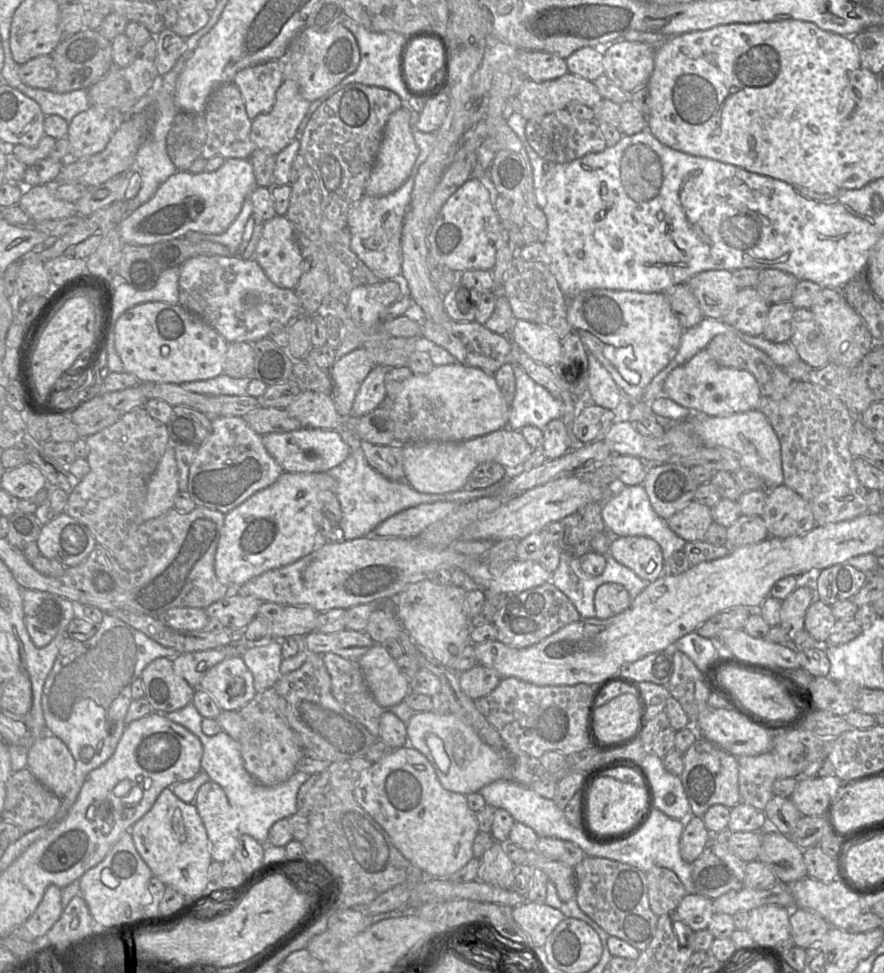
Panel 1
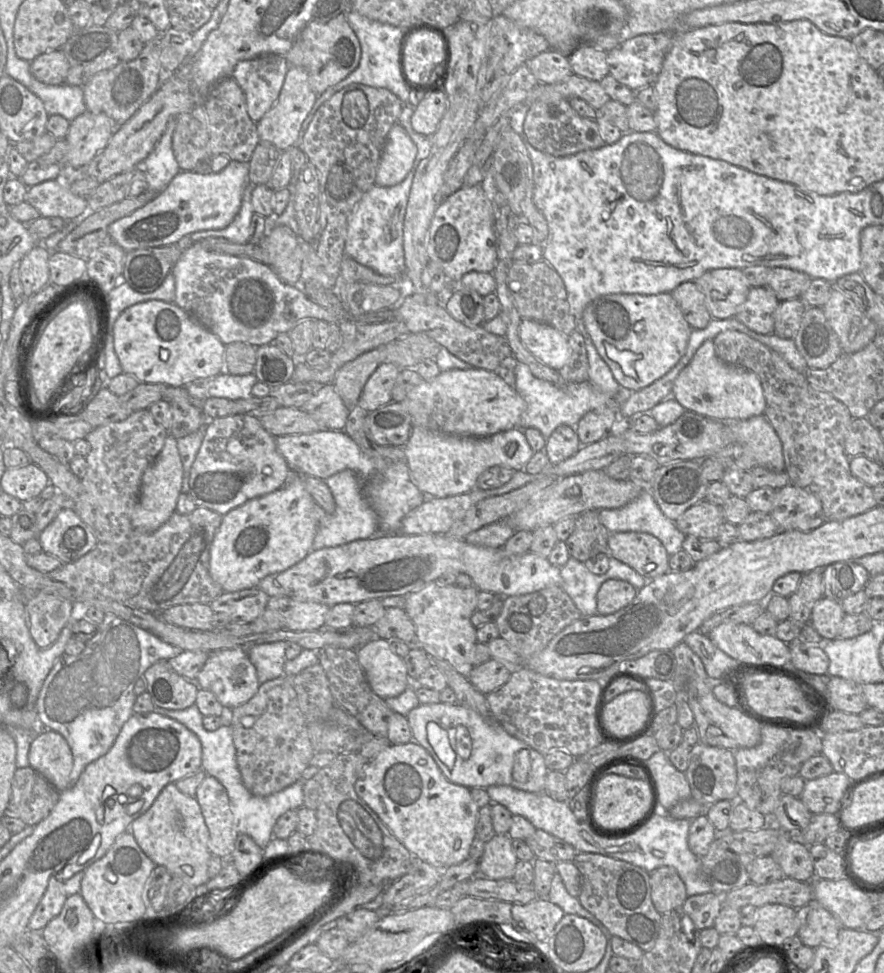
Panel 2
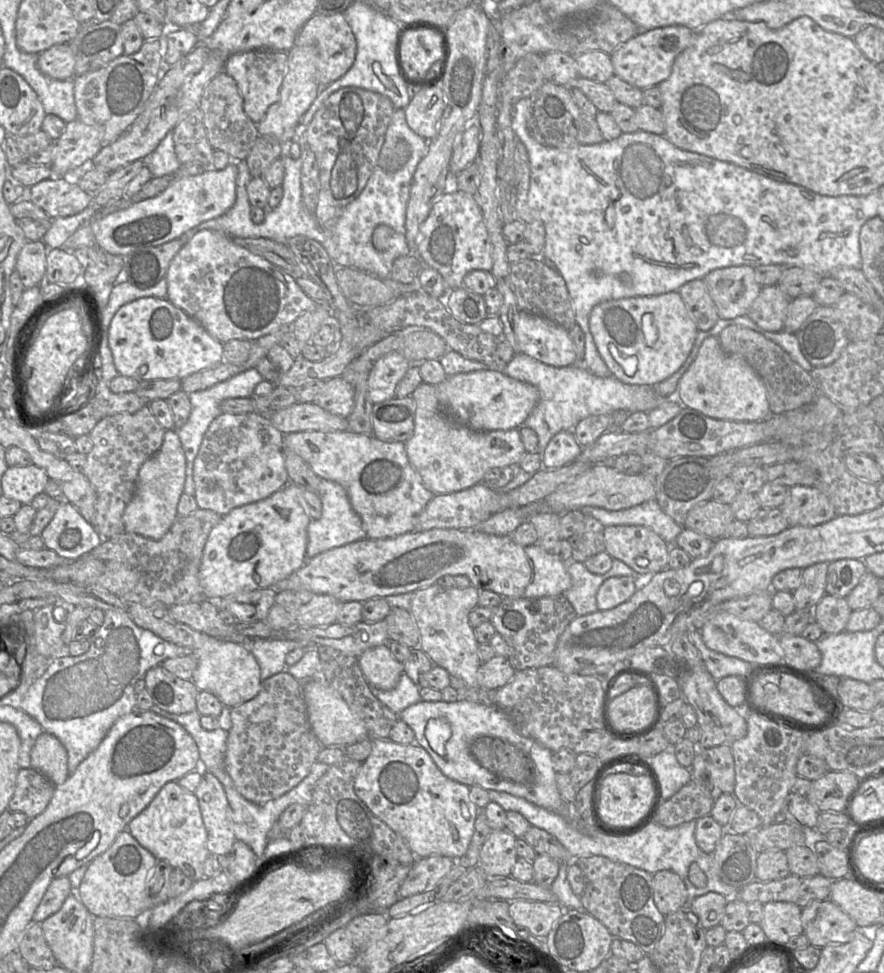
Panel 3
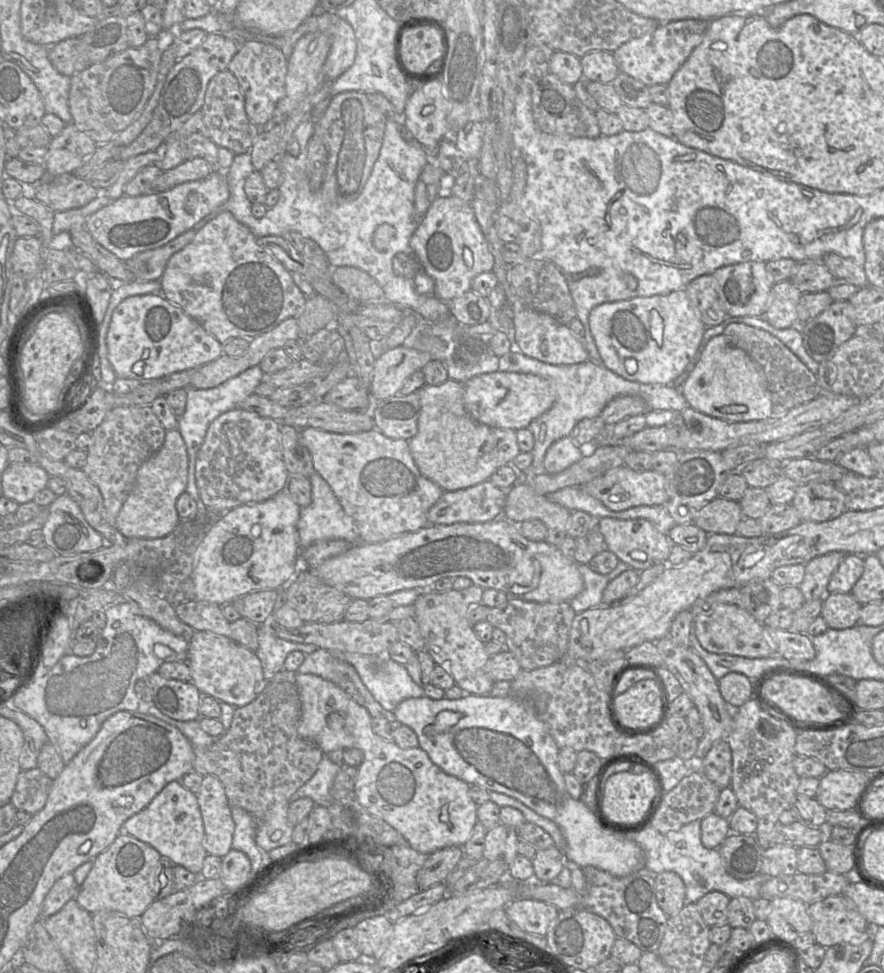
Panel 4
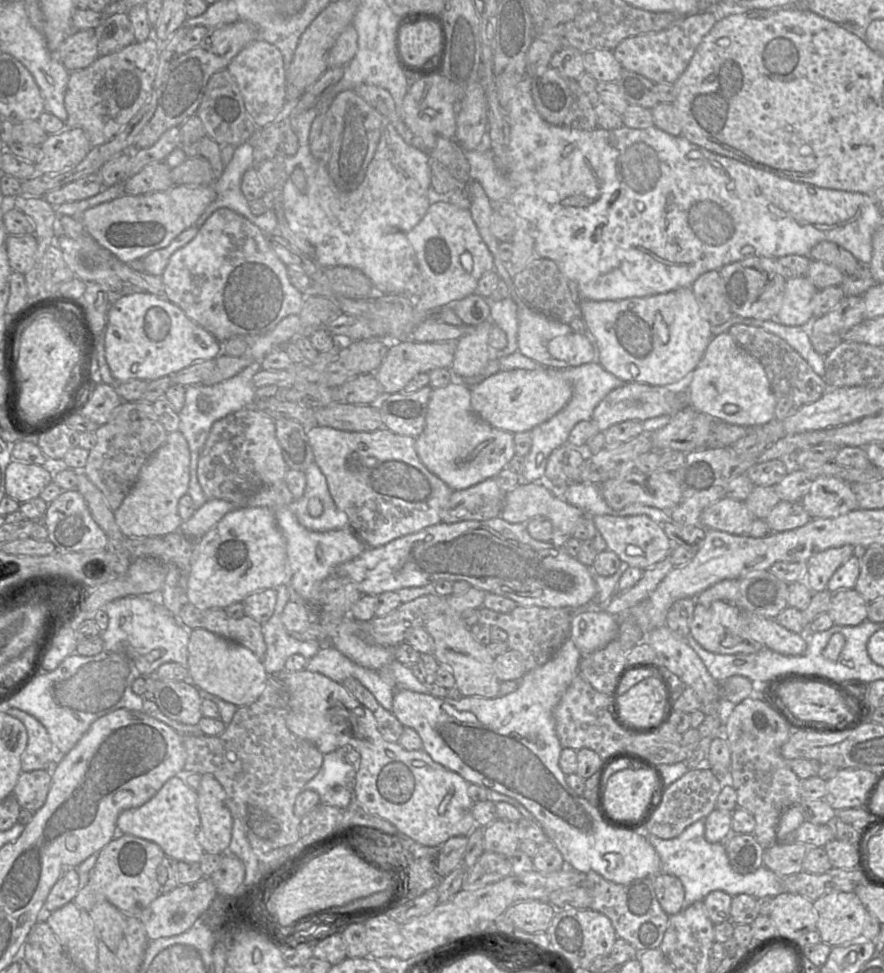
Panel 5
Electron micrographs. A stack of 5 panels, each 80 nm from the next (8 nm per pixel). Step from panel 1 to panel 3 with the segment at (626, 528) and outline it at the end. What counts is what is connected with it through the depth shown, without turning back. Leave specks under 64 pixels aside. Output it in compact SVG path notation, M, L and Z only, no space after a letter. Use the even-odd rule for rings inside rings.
M656 499L617 511L593 506L585 506L580 510L584 515L596 518L605 527L616 525L648 527L671 546L675 545L675 541L683 529L682 525L676 523L661 509Z

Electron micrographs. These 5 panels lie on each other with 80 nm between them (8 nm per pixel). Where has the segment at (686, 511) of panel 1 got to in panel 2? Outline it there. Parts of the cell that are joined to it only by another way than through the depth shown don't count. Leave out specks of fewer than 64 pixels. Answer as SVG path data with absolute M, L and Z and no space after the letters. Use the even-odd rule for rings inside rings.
M705 500L689 507L674 521L685 536L692 535L705 540L716 540L724 522L722 507Z

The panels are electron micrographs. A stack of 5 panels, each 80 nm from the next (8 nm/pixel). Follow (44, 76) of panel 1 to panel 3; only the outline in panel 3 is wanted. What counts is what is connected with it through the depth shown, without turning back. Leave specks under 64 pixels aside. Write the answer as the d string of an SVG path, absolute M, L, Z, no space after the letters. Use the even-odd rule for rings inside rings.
M57 44L41 52L37 67L44 75L56 80L73 78L75 58L69 44Z

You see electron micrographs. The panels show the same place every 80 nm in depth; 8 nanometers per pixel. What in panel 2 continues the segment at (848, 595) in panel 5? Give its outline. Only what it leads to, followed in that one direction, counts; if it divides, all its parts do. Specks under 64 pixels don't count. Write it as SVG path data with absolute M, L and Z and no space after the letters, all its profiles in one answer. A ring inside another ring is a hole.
M822 597L813 606L809 623L823 641L838 638L845 612L840 602Z

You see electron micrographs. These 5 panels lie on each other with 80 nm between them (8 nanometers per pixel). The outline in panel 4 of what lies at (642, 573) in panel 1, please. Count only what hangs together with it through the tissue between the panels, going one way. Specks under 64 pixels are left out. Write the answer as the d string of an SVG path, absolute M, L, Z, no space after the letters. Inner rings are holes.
M603 517L599 519L598 525L608 550L634 570L642 572L654 565L667 563L673 544L667 535L658 531L648 520Z

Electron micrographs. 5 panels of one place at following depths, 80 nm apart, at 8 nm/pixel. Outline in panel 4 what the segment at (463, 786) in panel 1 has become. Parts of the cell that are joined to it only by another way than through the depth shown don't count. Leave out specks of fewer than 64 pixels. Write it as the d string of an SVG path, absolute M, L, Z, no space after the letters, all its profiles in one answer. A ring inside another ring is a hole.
M464 694L460 699L449 700L443 698L441 700L433 700L426 696L419 698L409 698L402 701L396 709L393 711L396 719L403 725L411 728L417 735L419 746L423 749L431 761L442 769L445 773L459 778L469 785L477 784L486 788L488 791L495 791L501 794L505 794L516 800L522 802L530 809L534 810L537 814L546 817L556 823L564 838L565 838L565 852L564 857L566 862L572 866L578 866L584 868L586 866L593 866L616 877L625 877L640 870L645 870L645 853L638 843L636 843L630 836L623 836L618 833L614 833L605 830L597 823L592 810L588 808L580 799L574 799L568 793L565 781L564 773L558 767L558 753L559 747L550 734L549 728L542 720L540 720L531 707L529 707L523 700L518 699L512 695L494 697L491 695L475 695Z

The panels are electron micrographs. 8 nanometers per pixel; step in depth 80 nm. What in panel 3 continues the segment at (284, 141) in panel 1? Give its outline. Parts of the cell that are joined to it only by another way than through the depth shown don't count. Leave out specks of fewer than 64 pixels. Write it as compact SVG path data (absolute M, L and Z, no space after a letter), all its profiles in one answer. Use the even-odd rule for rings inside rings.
M294 45L288 51L287 71L279 98L268 108L264 118L257 123L259 135L274 136L280 141L280 144L281 141L293 139L296 126L318 95L317 59L317 51L312 46Z

